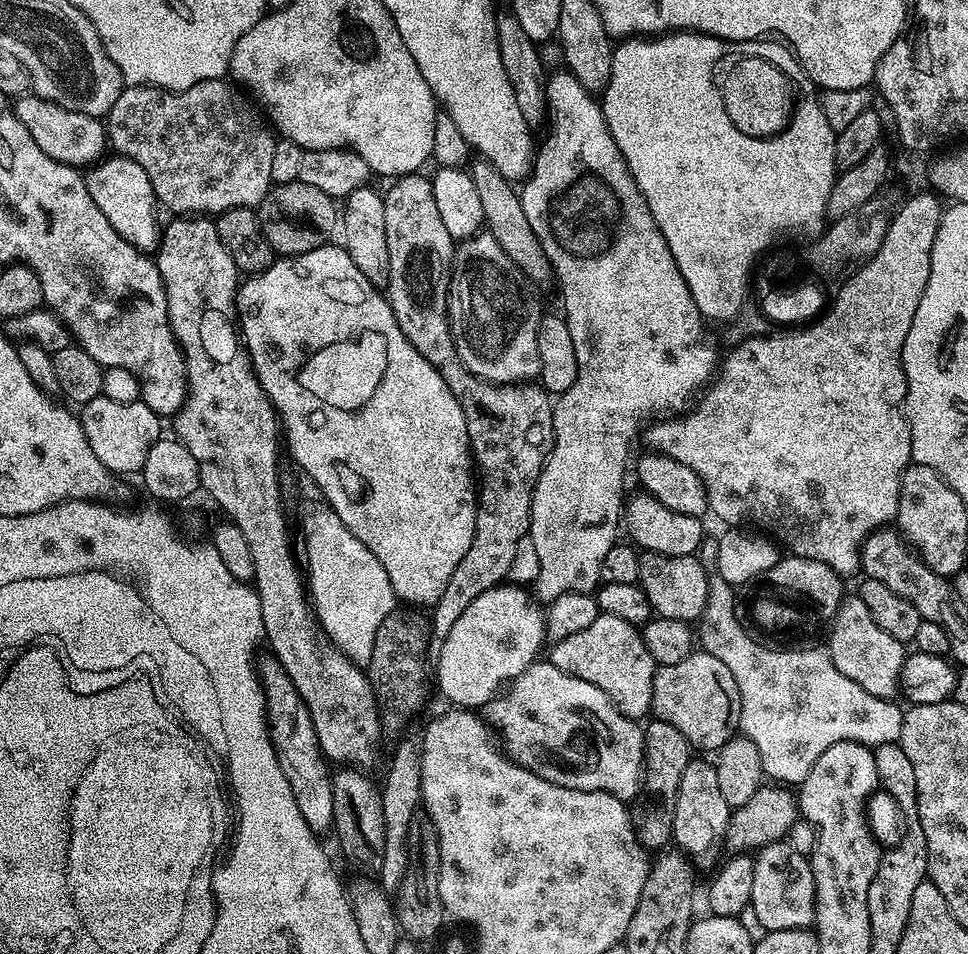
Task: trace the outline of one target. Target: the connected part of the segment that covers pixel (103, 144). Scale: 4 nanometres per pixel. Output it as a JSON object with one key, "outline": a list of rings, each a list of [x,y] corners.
{"outline":[[[25,94],[19,97],[15,101],[14,111],[22,122],[22,126],[30,130],[30,138],[38,142],[38,147],[50,158],[69,164],[71,168],[84,170],[95,165],[109,147],[105,121],[90,114],[78,114],[74,110],[66,110],[35,94]]]}

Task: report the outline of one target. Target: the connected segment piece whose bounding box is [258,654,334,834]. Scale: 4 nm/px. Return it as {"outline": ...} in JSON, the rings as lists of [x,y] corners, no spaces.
{"outline":[[[265,655],[264,661],[259,661],[258,675],[260,677],[260,691],[264,693],[264,711],[268,722],[268,737],[272,739],[274,754],[278,758],[278,766],[282,766],[282,774],[286,774],[286,782],[290,782],[290,790],[294,790],[294,802],[298,802],[298,810],[302,810],[302,818],[310,826],[310,830],[317,834],[333,827],[334,818],[334,790],[332,789],[333,773],[328,772],[329,761],[320,751],[318,734],[314,730],[312,711],[304,705],[304,700],[298,694],[290,674],[276,660],[275,656]]]}

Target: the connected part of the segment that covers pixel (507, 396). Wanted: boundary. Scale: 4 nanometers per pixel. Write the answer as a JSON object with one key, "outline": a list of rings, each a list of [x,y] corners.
{"outline":[[[409,174],[393,179],[389,184],[392,185],[389,186],[388,192],[385,191],[383,193],[384,205],[386,206],[386,250],[390,250],[390,274],[388,275],[388,286],[386,289],[388,303],[391,304],[394,310],[394,318],[398,322],[402,334],[406,334],[406,338],[412,343],[414,350],[418,350],[418,354],[422,354],[422,358],[426,358],[426,362],[430,362],[438,369],[446,382],[446,386],[450,386],[454,398],[458,398],[458,402],[466,414],[468,443],[472,446],[474,464],[478,469],[476,529],[474,530],[474,538],[470,542],[470,550],[466,550],[466,558],[462,558],[462,562],[458,562],[458,570],[454,570],[454,574],[450,574],[450,582],[446,582],[446,590],[442,590],[442,598],[438,598],[438,602],[430,612],[431,635],[435,637],[437,641],[443,642],[450,634],[450,626],[454,626],[454,622],[458,622],[458,618],[462,618],[462,613],[466,611],[466,606],[470,606],[470,602],[474,602],[474,598],[478,598],[478,594],[495,588],[508,580],[510,562],[514,562],[514,550],[518,550],[518,542],[522,542],[522,538],[529,535],[532,527],[532,495],[536,489],[540,471],[544,468],[544,461],[547,460],[549,451],[554,443],[552,439],[552,409],[554,407],[554,400],[549,393],[544,391],[539,383],[517,382],[514,384],[493,384],[491,380],[481,380],[479,376],[476,376],[460,361],[460,355],[456,353],[456,342],[452,338],[452,326],[448,319],[448,288],[452,285],[452,266],[456,259],[457,245],[454,243],[451,234],[447,232],[446,226],[442,222],[442,217],[438,214],[438,205],[434,203],[432,181],[427,175],[424,176],[424,174]]]}

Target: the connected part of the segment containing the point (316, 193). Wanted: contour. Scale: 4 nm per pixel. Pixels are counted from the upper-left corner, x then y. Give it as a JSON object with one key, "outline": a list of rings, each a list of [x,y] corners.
{"outline":[[[298,179],[269,188],[258,205],[258,219],[266,242],[270,242],[277,257],[301,256],[333,239],[332,231],[338,228],[338,204],[322,190]]]}

